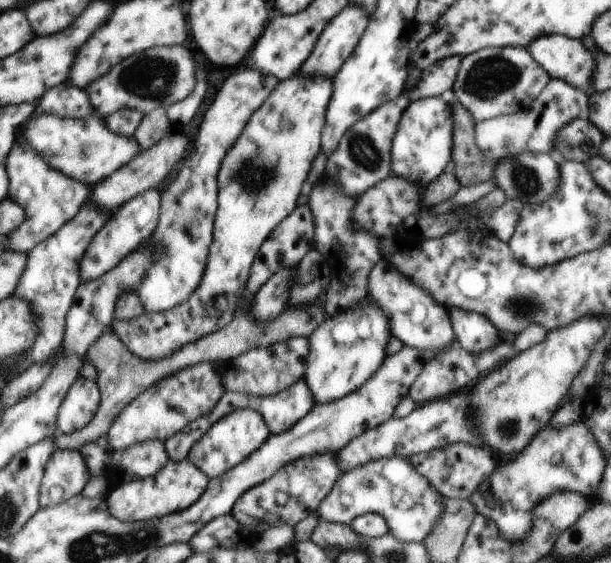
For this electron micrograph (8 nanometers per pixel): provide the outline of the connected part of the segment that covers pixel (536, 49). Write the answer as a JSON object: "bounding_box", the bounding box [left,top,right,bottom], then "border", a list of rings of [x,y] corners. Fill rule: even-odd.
{"bounding_box":[525,34,595,95],"border":[[[552,34],[537,37],[525,48],[550,78],[565,81],[593,95],[591,77],[594,76],[595,58],[582,41]]]}

